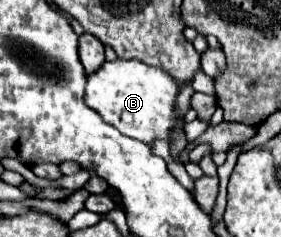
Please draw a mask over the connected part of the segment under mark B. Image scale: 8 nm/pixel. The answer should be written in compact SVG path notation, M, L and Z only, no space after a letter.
M105 61L95 73L87 75L85 105L105 119L105 123L119 129L123 135L151 143L153 139L169 139L171 127L175 127L175 99L179 87L159 67L149 67L141 61Z

